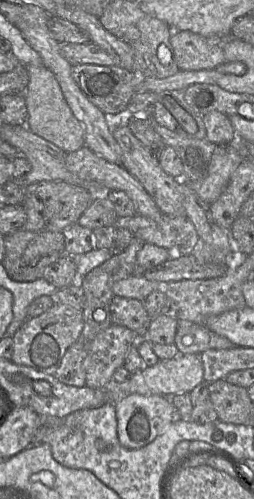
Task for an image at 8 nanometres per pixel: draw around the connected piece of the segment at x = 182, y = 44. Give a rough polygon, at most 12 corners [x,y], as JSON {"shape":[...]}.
{"shape":[[174,30],[171,45],[181,71],[225,63],[222,40]]}

